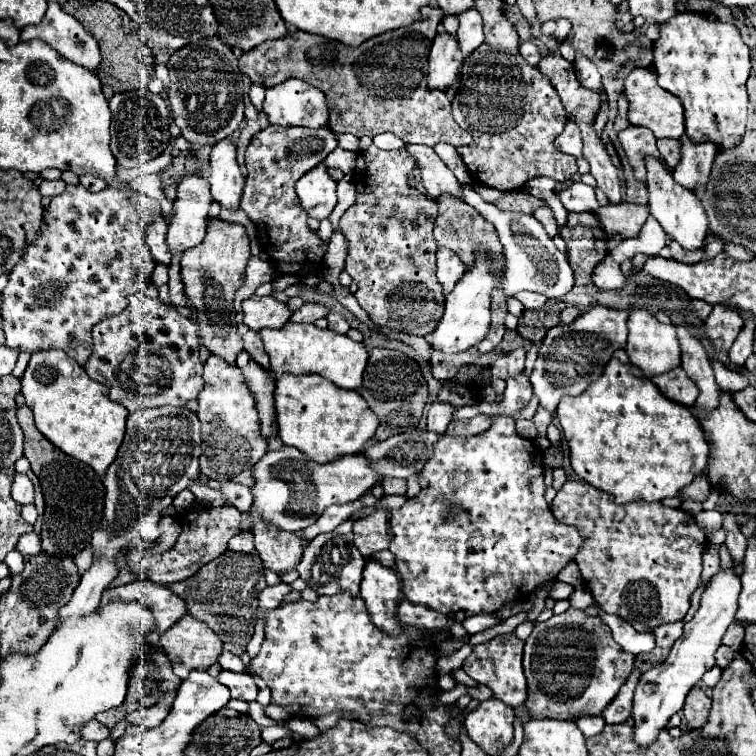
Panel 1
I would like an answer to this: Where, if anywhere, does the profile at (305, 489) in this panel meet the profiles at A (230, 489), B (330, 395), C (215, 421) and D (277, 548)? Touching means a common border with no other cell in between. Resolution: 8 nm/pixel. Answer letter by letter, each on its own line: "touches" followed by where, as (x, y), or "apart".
A: touches (252, 499)
B: touches (320, 462)
C: touches (253, 467)
D: touches (276, 527)

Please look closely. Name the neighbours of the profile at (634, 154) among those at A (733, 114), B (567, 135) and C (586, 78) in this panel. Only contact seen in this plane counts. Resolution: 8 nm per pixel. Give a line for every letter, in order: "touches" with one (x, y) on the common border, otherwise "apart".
A: apart
B: apart
C: apart

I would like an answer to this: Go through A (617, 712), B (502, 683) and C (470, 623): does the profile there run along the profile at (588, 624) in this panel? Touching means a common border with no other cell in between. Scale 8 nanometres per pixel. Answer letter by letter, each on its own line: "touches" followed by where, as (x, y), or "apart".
A: touches (617, 691)
B: touches (524, 673)
C: apart

